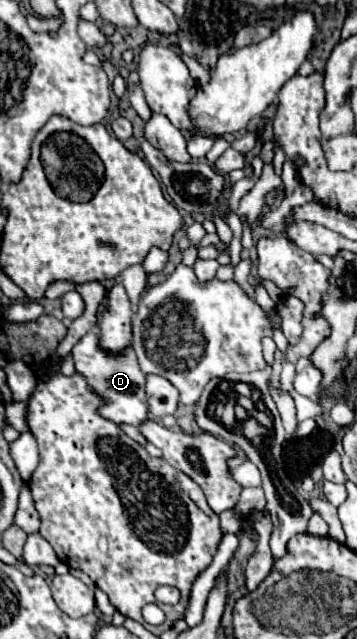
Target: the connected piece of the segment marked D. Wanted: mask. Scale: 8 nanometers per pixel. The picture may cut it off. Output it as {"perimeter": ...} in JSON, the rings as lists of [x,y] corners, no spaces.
{"perimeter":[[[89,332],[75,344],[73,360],[77,372],[83,374],[89,386],[105,398],[105,404],[99,410],[103,418],[113,420],[115,424],[131,424],[131,426],[141,426],[149,418],[147,396],[145,396],[145,374],[139,370],[133,348],[127,348],[123,354],[107,354],[105,350],[99,350],[97,332]]]}

